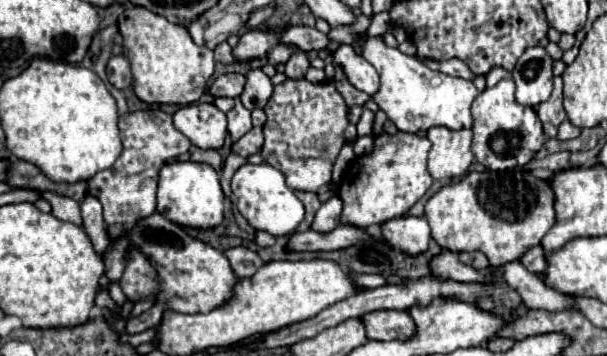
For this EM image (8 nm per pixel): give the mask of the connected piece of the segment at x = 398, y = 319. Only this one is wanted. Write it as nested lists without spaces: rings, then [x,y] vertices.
[[[381,310],[361,316],[369,340],[409,340],[417,334],[415,320],[407,310]]]

